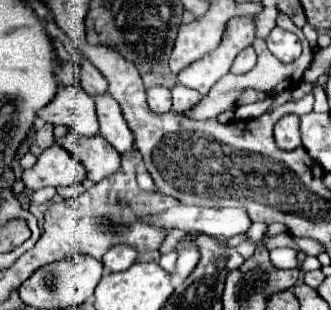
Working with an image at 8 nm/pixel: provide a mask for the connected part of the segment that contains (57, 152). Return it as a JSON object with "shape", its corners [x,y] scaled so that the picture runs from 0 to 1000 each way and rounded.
{"shape":[[[169,461],[115,500],[103,539],[73,545],[66,558],[73,597],[97,616],[145,597],[157,603],[218,597],[218,590],[242,590],[248,577],[260,577],[260,545],[211,500],[205,481]]]}

